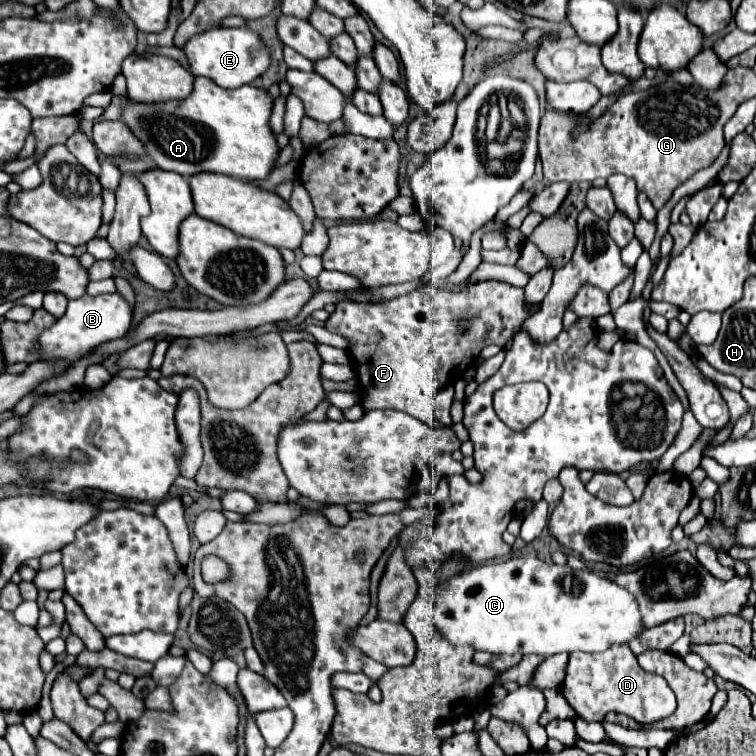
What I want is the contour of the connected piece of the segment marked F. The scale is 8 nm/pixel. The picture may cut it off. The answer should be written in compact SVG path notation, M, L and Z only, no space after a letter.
M486 280L462 292L424 286L382 304L342 300L324 326L352 340L350 354L364 390L364 410L400 410L430 428L440 428L440 422L432 416L436 394L446 386L454 386L456 378L472 368L484 346L496 344L504 348L528 314L522 288Z

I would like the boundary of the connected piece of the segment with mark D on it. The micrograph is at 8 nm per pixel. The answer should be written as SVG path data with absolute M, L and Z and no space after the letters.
M612 646L596 654L570 654L560 692L576 714L588 722L604 720L608 712L618 712L634 718L640 726L646 726L668 718L676 710L676 696L672 694L668 682L642 670L628 646Z

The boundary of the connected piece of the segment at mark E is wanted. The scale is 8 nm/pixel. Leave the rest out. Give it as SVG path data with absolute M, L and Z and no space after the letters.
M212 28L192 36L182 46L182 50L188 60L188 70L194 78L198 76L210 78L222 88L238 88L250 84L260 74L264 74L266 68L270 66L268 48L260 40L260 36L248 28Z

